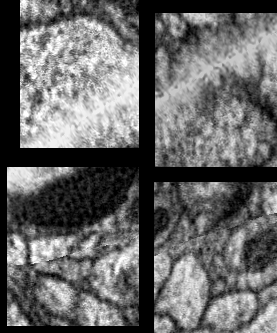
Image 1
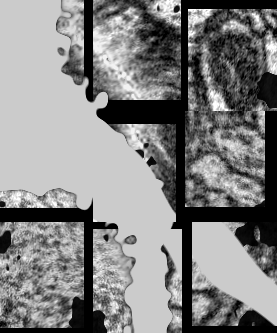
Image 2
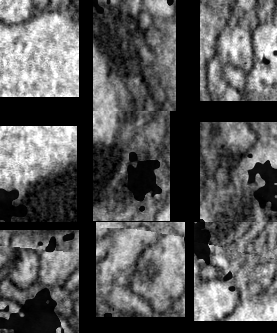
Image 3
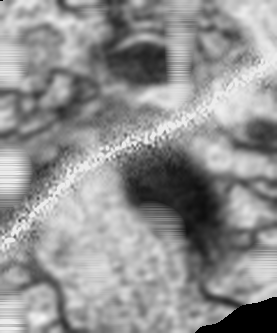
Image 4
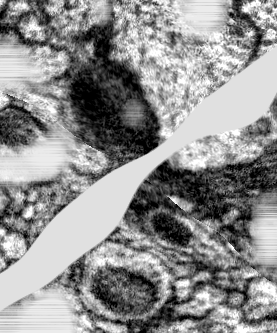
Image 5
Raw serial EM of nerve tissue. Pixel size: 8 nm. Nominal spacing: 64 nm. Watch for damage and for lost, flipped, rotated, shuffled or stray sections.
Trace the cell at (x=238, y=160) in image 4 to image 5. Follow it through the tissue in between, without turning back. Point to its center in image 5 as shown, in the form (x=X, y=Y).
(x=80, y=150)

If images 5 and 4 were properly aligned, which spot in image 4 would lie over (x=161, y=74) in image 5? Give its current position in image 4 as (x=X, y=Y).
(x=130, y=247)

